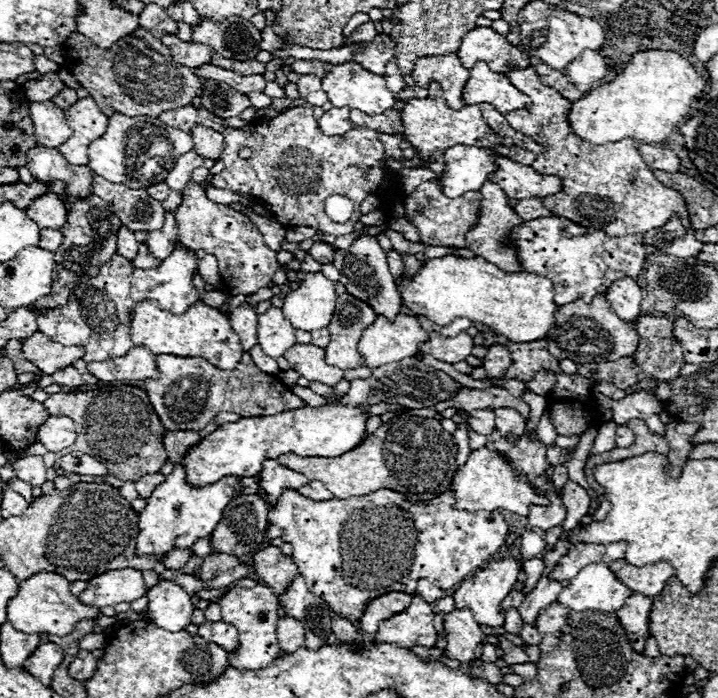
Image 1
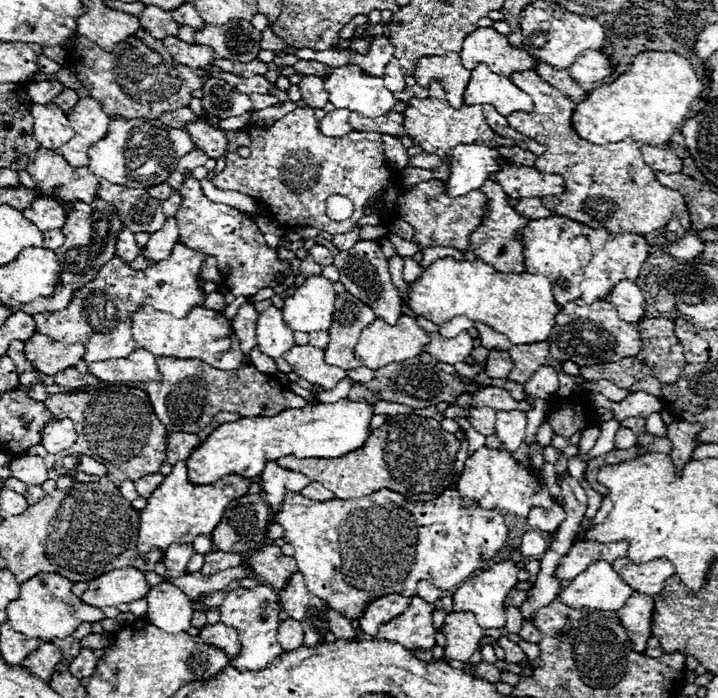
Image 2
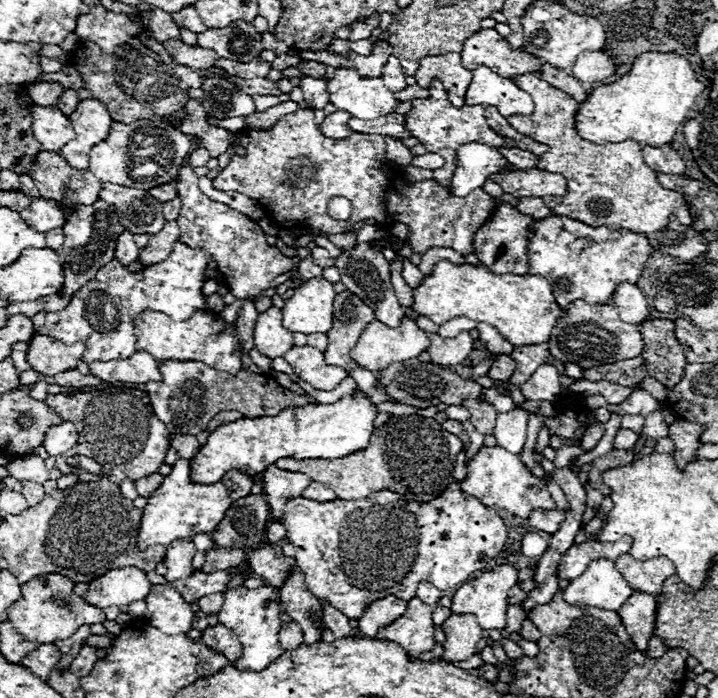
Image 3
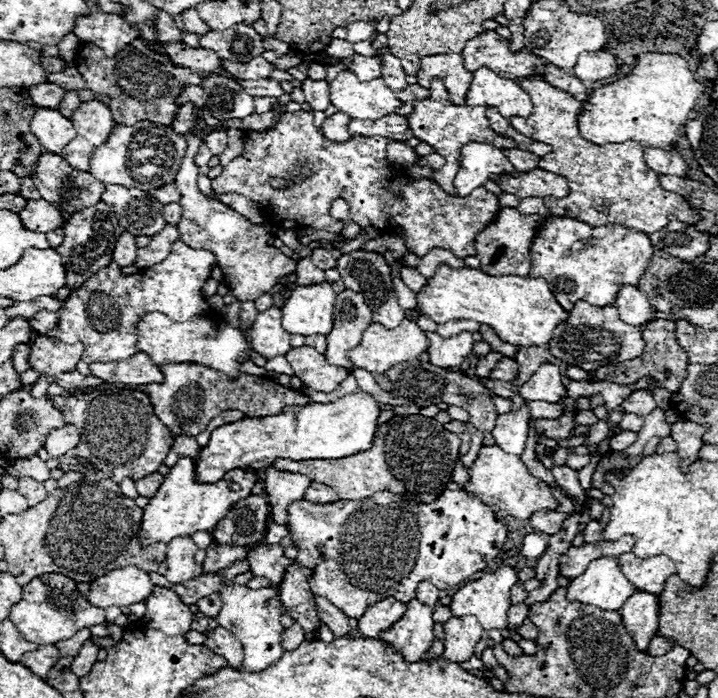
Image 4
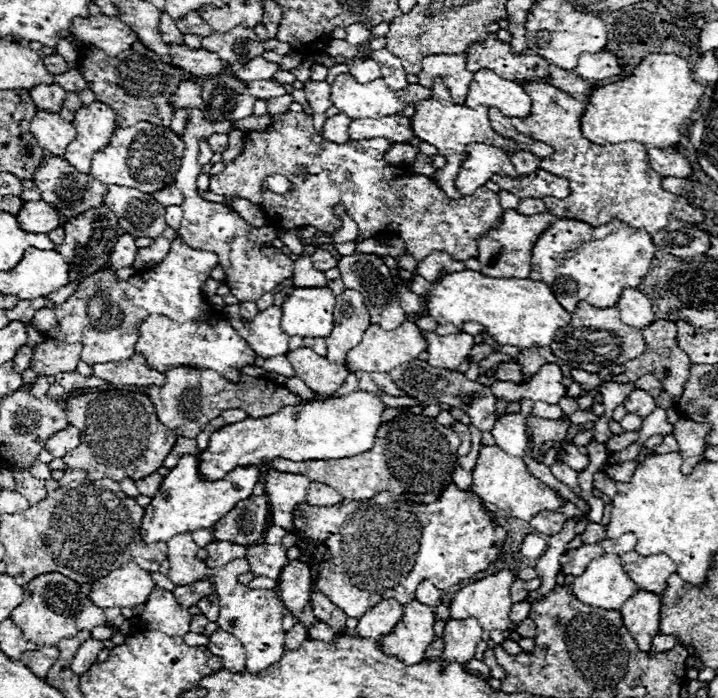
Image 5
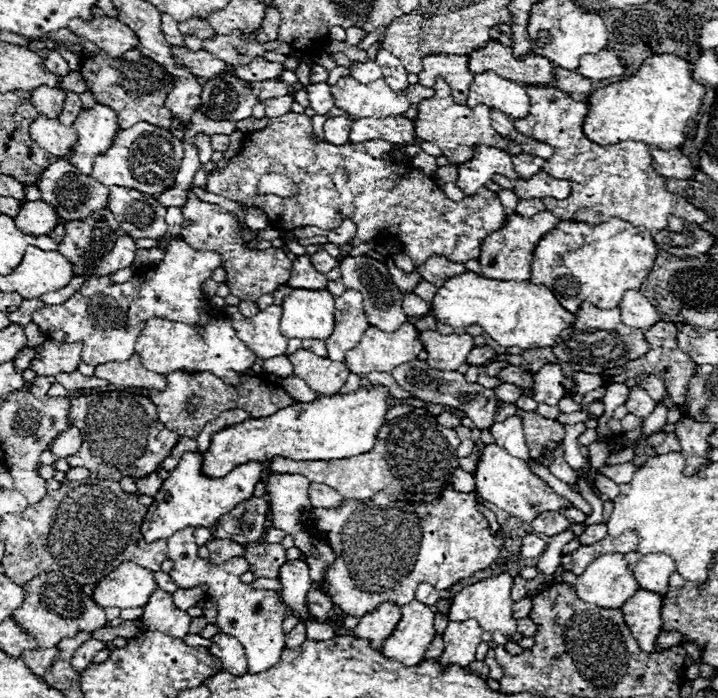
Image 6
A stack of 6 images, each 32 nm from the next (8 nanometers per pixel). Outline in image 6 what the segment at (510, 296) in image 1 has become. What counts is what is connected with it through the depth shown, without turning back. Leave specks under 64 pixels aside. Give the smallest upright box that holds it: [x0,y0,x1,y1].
[430,272,576,350]

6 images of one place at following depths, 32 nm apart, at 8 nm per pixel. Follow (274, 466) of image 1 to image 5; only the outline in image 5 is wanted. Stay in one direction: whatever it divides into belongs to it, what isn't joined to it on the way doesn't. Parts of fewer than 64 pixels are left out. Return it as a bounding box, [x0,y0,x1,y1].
[266,472,310,532]

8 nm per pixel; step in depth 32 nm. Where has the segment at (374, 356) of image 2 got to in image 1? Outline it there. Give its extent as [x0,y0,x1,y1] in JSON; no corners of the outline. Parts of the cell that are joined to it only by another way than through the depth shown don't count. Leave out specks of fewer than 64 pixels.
[358,314,428,370]

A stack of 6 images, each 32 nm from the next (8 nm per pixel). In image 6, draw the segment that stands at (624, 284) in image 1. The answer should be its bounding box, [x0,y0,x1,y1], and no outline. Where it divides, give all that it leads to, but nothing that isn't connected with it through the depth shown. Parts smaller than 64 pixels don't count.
[620,290,660,330]

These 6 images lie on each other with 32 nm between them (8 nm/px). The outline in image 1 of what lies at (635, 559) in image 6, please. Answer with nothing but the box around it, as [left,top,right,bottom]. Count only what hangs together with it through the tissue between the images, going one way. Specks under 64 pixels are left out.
[610,558,674,596]

